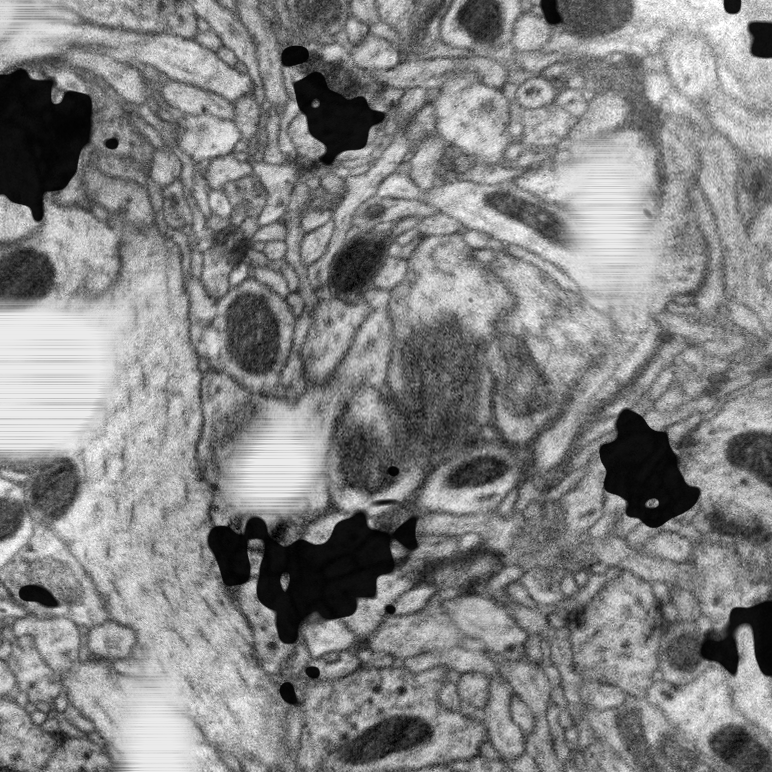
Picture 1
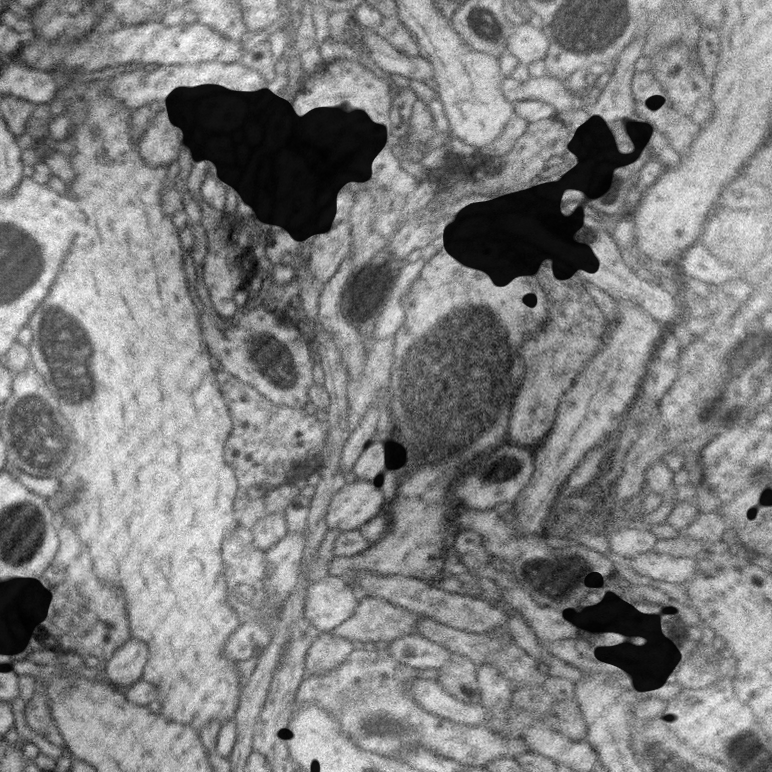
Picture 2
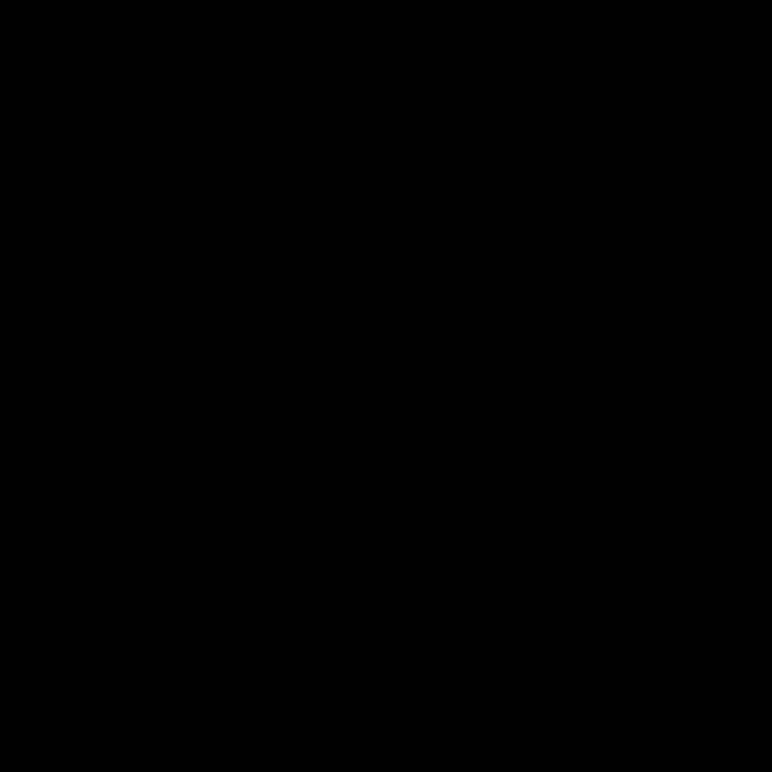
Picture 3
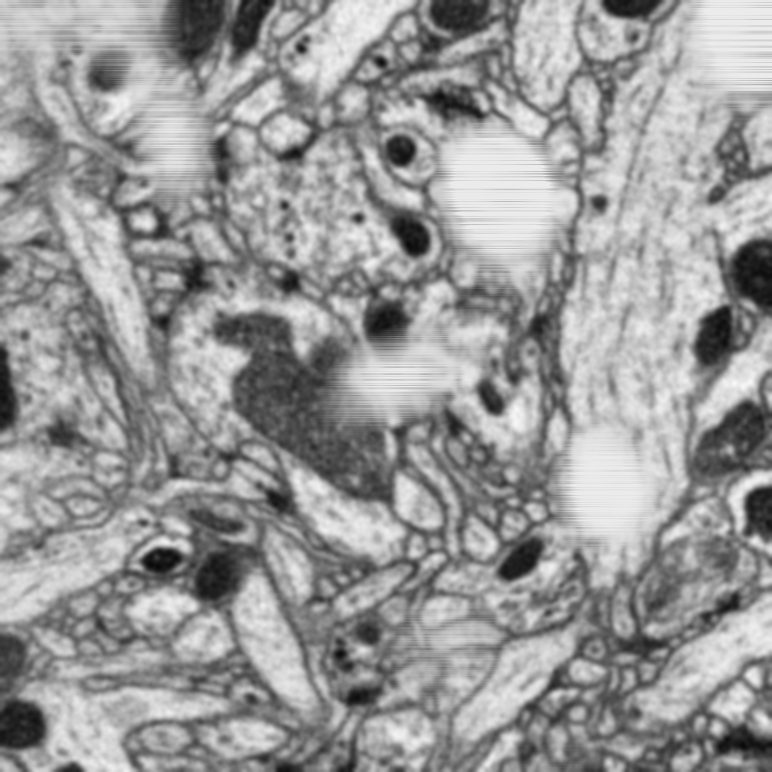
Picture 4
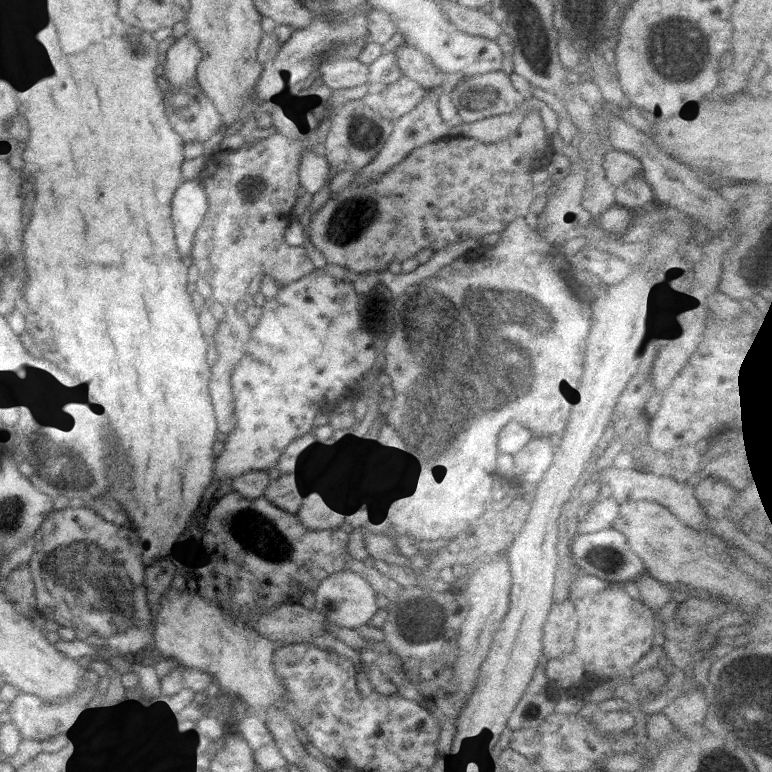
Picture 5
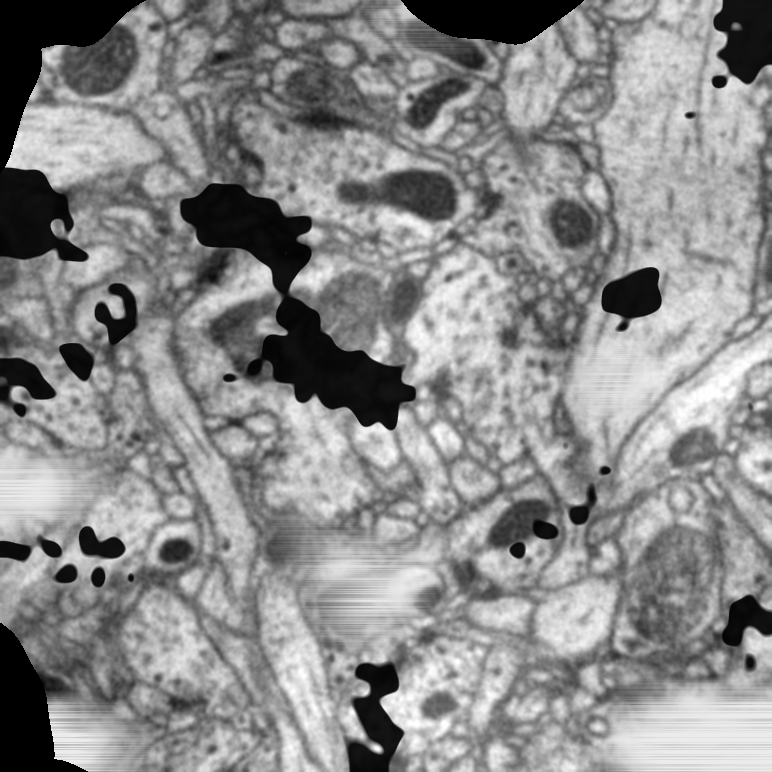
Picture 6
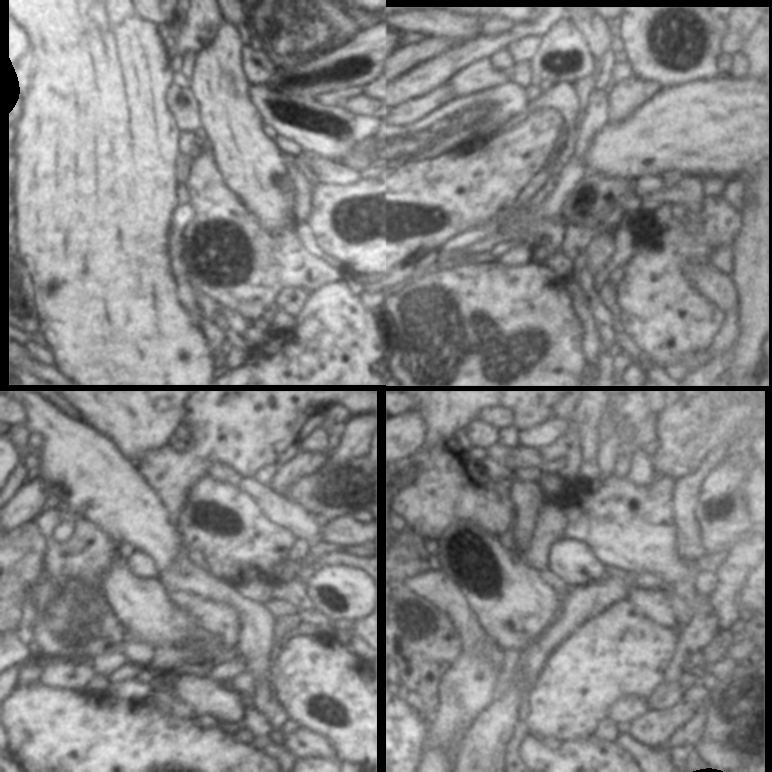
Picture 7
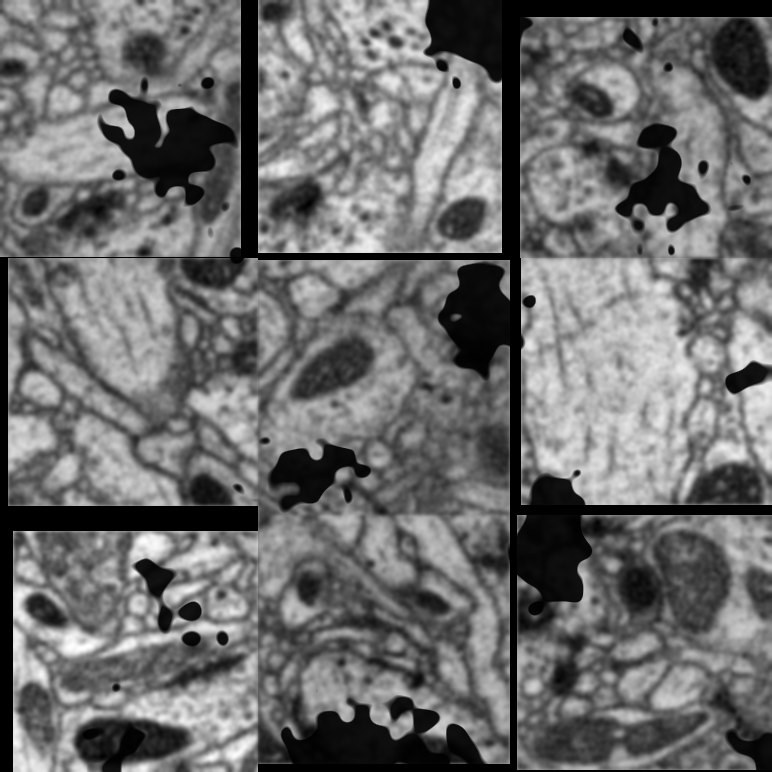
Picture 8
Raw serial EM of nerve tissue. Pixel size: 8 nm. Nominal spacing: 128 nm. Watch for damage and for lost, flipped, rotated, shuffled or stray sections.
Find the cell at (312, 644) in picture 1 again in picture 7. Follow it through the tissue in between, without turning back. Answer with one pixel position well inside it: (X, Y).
(344, 592)

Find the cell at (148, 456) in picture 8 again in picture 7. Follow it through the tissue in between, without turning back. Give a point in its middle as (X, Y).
(250, 414)

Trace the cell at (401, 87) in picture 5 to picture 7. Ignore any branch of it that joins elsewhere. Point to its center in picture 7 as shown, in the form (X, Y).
(409, 112)

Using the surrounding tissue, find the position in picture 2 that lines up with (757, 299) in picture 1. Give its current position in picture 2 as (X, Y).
(748, 273)

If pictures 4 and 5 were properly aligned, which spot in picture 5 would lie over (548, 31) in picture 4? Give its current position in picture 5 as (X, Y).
(221, 5)

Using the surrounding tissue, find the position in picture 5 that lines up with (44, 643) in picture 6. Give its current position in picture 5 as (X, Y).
(741, 627)

